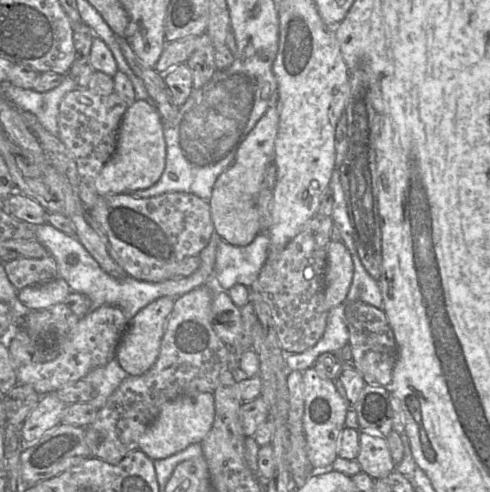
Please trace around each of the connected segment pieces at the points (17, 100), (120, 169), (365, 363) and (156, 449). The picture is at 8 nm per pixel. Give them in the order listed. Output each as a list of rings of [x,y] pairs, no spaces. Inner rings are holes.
[[[68,73],[58,87],[48,92],[21,89],[10,83],[5,83],[1,87],[2,94],[7,101],[21,111],[33,114],[48,132],[59,137],[58,113],[60,103],[69,92],[78,86],[77,81]]]
[[[140,99],[129,105],[120,125],[116,151],[93,182],[99,196],[131,194],[157,183],[166,163],[163,127],[157,105]]]
[[[355,301],[347,305],[345,313],[354,368],[366,384],[389,386],[397,359],[397,343],[384,311],[362,301]]]
[[[204,392],[168,401],[161,407],[155,420],[140,438],[138,450],[152,460],[168,458],[192,444],[202,443],[212,428],[214,418],[213,393]]]

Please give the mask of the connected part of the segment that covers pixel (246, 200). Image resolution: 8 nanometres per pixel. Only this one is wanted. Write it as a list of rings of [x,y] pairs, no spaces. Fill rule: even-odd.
[[[272,103],[237,149],[233,163],[218,176],[213,186],[209,205],[214,231],[233,246],[249,245],[261,233],[256,201],[265,170],[273,163],[278,124],[279,112]]]

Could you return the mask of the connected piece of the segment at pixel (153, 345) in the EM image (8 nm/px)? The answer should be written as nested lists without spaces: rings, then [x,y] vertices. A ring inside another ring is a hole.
[[[160,297],[145,306],[130,321],[116,351],[118,362],[128,375],[142,375],[156,362],[160,352],[161,340],[165,333],[165,326],[173,310],[174,302],[174,297]]]

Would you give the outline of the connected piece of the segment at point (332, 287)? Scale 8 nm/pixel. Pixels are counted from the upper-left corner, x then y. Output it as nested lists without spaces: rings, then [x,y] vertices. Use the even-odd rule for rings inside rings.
[[[330,241],[325,288],[325,303],[330,310],[345,300],[353,280],[353,274],[354,265],[348,249],[341,241]]]

